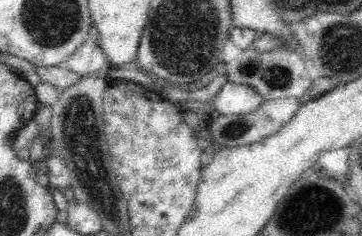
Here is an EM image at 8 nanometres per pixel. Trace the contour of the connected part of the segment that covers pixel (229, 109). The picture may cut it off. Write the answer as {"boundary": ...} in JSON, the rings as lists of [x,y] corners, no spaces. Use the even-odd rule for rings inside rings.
{"boundary":[[[223,83],[219,85],[218,94],[212,98],[215,115],[245,115],[255,111],[265,100],[252,87],[238,83]]]}

